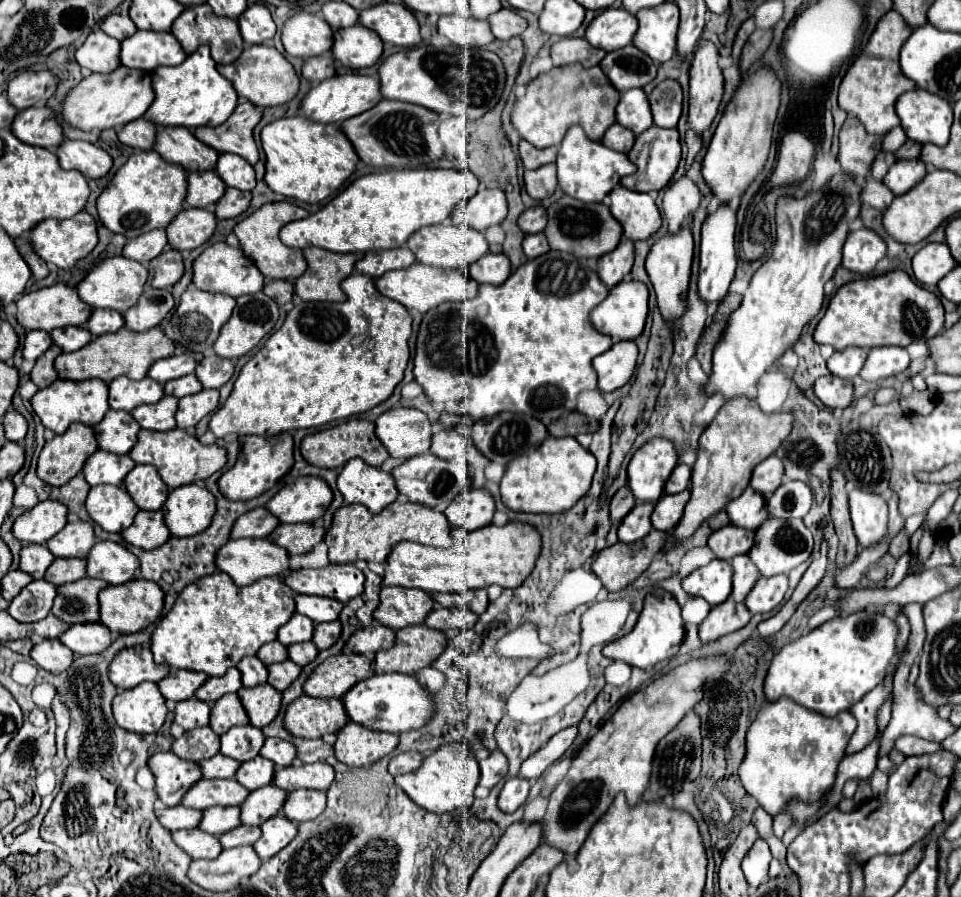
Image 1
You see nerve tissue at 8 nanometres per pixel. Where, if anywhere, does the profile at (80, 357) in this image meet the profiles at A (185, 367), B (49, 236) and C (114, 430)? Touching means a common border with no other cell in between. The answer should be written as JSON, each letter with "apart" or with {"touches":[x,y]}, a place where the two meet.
{"A":{"touches":[158,360]},"B":"apart","C":"apart"}

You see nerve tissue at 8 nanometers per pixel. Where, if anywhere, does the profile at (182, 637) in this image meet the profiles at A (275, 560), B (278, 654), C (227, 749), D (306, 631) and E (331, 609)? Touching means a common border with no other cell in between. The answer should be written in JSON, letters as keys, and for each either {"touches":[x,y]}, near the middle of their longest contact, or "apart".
{"A":{"touches":[246,584]},"B":{"touches":[263,645]},"C":"apart","D":{"touches":[283,625]},"E":{"touches":[295,602]}}

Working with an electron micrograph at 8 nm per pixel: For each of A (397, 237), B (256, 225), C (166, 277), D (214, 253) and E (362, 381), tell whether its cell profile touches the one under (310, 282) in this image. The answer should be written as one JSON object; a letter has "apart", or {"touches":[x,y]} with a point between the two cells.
{"A":{"touches":[333,251]},"B":{"touches":[306,265]},"C":"apart","D":"apart","E":{"touches":[330,301]}}

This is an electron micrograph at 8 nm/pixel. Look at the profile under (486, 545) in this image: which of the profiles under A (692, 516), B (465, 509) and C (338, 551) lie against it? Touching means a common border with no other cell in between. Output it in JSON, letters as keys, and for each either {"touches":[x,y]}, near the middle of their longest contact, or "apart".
{"A":"apart","B":{"touches":[470,530]},"C":{"touches":[421,544]}}

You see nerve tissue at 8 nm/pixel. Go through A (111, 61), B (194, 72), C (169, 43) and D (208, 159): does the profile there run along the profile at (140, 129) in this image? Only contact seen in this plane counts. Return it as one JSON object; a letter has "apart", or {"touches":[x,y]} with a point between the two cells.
{"A":"apart","B":{"touches":[150,120]},"C":"apart","D":{"touches":[155,137]}}

